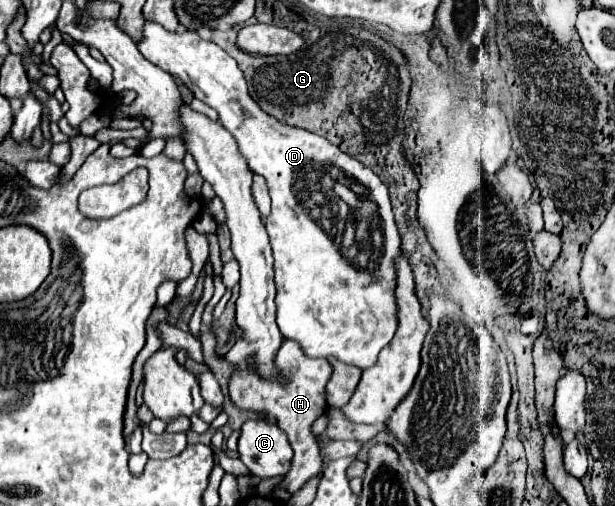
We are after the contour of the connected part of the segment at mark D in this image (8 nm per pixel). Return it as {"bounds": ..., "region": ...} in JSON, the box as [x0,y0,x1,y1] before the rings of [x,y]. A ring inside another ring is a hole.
{"bounds":[138,21,400,369],"region":[[[146,21],[142,29],[142,39],[138,41],[138,51],[166,73],[180,77],[196,99],[216,109],[220,115],[220,123],[228,127],[232,137],[238,141],[238,149],[246,157],[250,169],[266,179],[272,199],[272,213],[266,221],[266,229],[274,253],[274,281],[278,291],[276,323],[284,339],[298,341],[308,357],[332,355],[360,369],[374,365],[378,353],[392,341],[398,327],[394,301],[394,259],[400,253],[400,237],[390,209],[388,187],[378,179],[372,169],[366,169],[360,161],[342,153],[328,139],[298,127],[290,127],[266,115],[250,97],[246,79],[238,69],[236,61],[216,43],[200,39],[194,31],[172,33],[154,21]],[[328,201],[342,201],[350,205],[352,211],[328,209],[322,205]]]}

